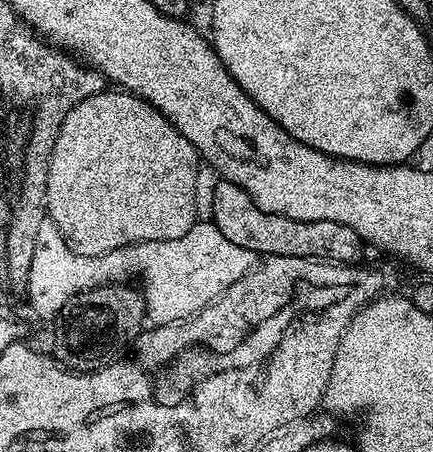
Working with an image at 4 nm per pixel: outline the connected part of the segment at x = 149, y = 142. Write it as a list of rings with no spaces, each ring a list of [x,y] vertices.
[[[118,88],[103,89],[101,94],[88,96],[88,100],[80,100],[68,116],[64,116],[64,124],[60,124],[60,132],[56,136],[56,144],[52,148],[52,156],[48,164],[48,184],[46,185],[46,209],[49,221],[54,222],[57,233],[66,241],[66,245],[75,254],[84,256],[100,256],[112,252],[121,246],[132,246],[136,242],[155,242],[156,240],[176,240],[184,236],[194,227],[196,215],[194,205],[198,202],[198,166],[200,155],[193,144],[162,115],[155,106],[150,106],[143,98],[135,94],[127,94]]]

